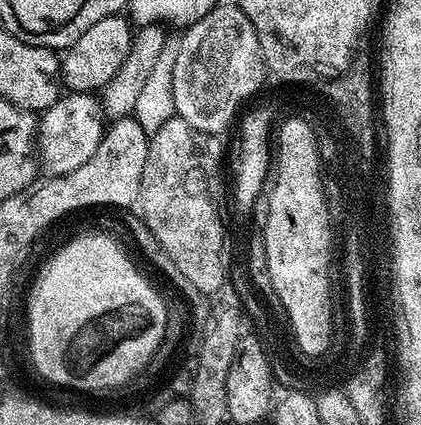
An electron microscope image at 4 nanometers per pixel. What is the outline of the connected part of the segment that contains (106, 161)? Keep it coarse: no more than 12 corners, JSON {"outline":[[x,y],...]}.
{"outline":[[116,117],[97,152],[19,198],[27,234],[86,206],[138,203],[149,136]]}

